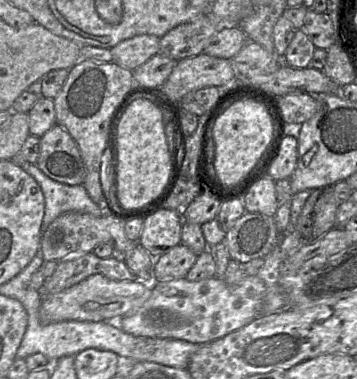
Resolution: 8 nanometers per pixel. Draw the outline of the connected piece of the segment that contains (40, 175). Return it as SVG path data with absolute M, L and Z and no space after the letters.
M28 161L21 168L37 181L44 195L45 209L41 236L50 223L65 212L89 213L94 216L106 213L103 206L91 199L82 184L68 185L54 181L46 176L36 164Z

